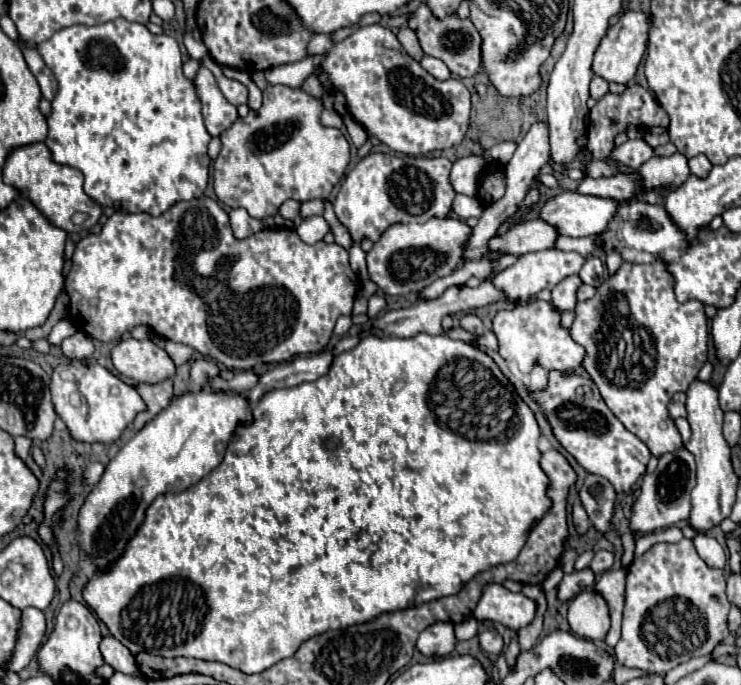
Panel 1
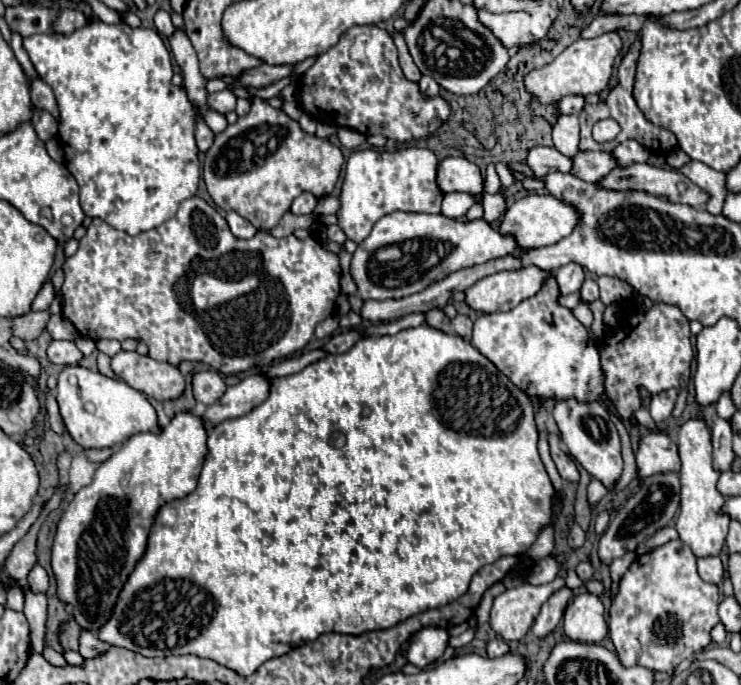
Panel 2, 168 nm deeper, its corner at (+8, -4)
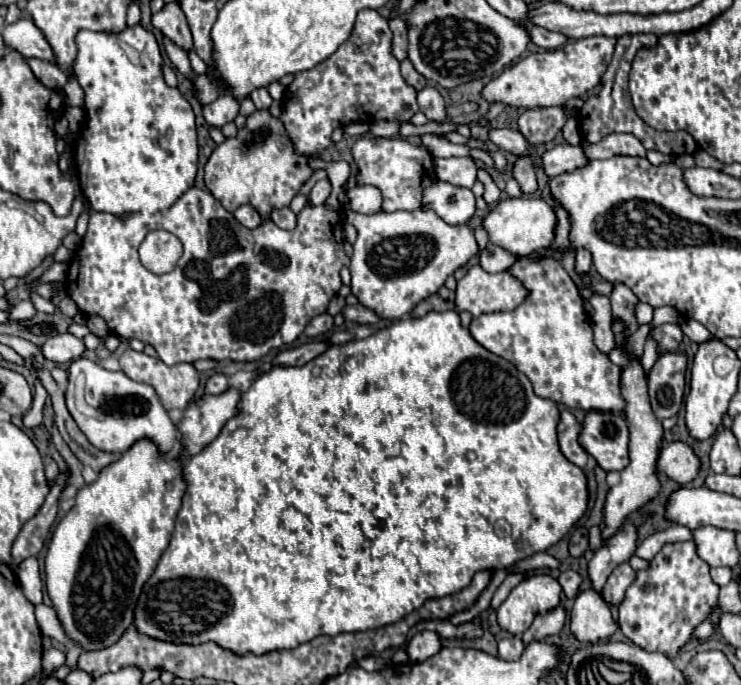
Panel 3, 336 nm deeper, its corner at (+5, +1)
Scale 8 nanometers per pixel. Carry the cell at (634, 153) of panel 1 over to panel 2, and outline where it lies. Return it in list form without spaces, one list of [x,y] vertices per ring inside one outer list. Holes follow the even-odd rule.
[[[580,151],[574,157],[574,175],[586,183],[596,183],[600,177],[608,175],[618,165],[616,157],[606,151]]]

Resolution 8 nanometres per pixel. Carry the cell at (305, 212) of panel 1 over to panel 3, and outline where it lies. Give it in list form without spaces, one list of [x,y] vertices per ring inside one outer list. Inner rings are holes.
[[[351,184],[349,192],[345,194],[345,208],[351,208],[359,214],[377,214],[381,212],[381,204],[383,204],[383,196],[377,186]]]

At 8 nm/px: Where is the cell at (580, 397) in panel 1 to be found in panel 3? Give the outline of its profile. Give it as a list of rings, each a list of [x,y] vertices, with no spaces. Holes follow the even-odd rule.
[[[597,410],[589,412],[585,416],[579,442],[607,472],[623,470],[629,464],[627,456],[629,432],[621,416],[611,416],[611,412]]]

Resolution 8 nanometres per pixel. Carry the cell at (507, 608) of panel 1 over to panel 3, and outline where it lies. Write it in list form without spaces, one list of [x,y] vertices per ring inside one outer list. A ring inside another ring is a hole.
[[[531,576],[519,582],[497,610],[497,622],[511,634],[523,634],[537,614],[547,614],[561,602],[561,586],[551,576]]]

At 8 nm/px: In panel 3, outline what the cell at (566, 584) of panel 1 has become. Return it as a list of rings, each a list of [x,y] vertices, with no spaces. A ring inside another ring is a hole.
[[[557,606],[555,610],[551,610],[549,614],[545,616],[537,616],[533,620],[533,624],[529,626],[529,630],[523,634],[523,642],[525,644],[531,644],[535,640],[543,640],[545,636],[551,636],[551,634],[557,634],[561,628],[563,628],[563,622],[565,622],[565,612],[561,606]]]

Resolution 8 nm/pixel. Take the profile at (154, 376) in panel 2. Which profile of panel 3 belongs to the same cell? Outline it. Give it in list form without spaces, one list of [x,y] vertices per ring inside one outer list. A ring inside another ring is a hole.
[[[127,348],[123,352],[123,356],[119,358],[119,364],[121,364],[121,370],[135,382],[143,382],[143,384],[149,384],[155,388],[157,396],[161,398],[161,404],[167,408],[167,410],[185,410],[187,404],[191,402],[191,398],[195,396],[197,392],[197,370],[193,364],[175,364],[175,366],[167,366],[165,362],[161,362],[159,358],[151,358],[147,356],[145,352],[135,352],[133,348]]]

